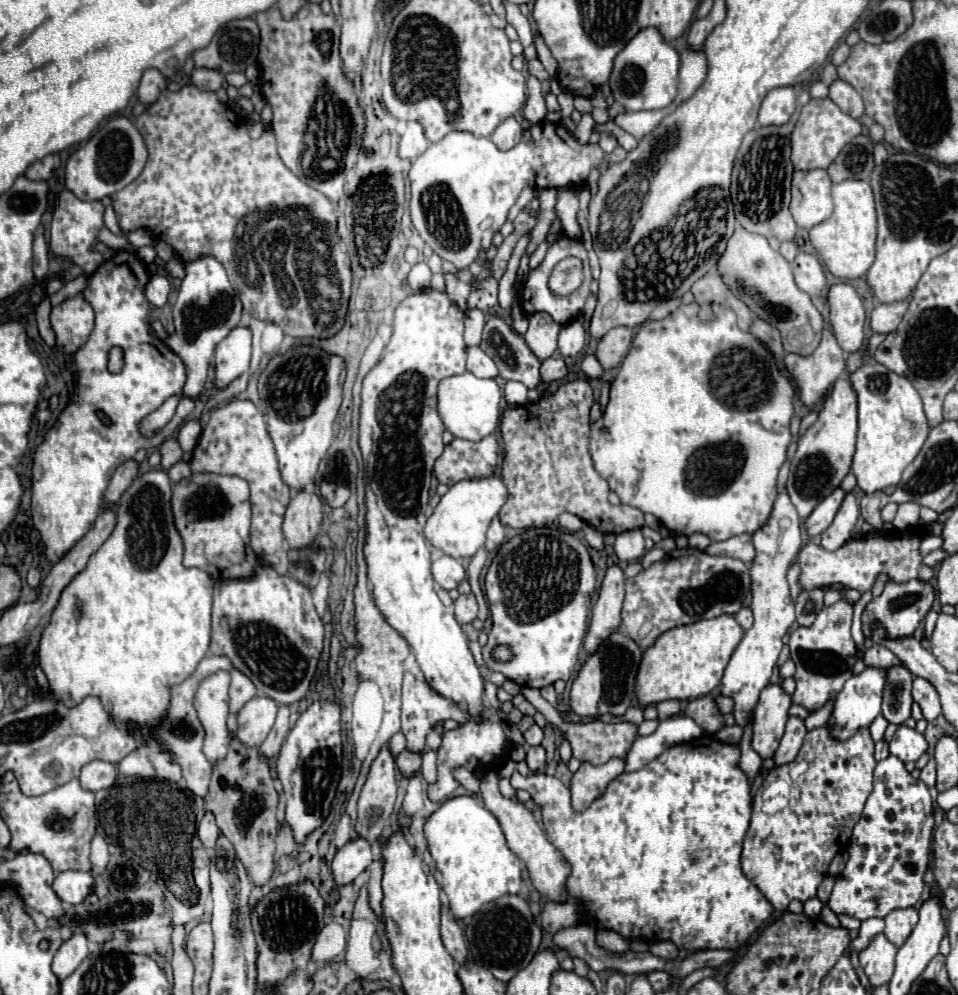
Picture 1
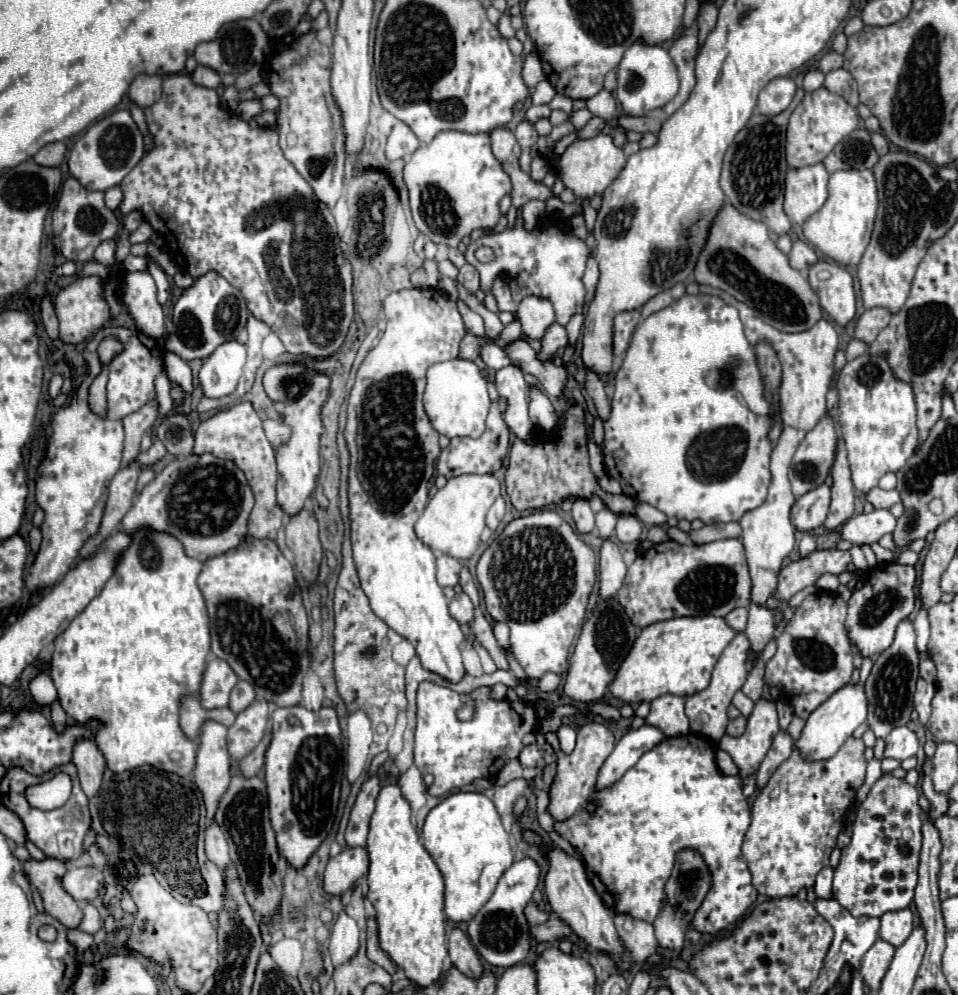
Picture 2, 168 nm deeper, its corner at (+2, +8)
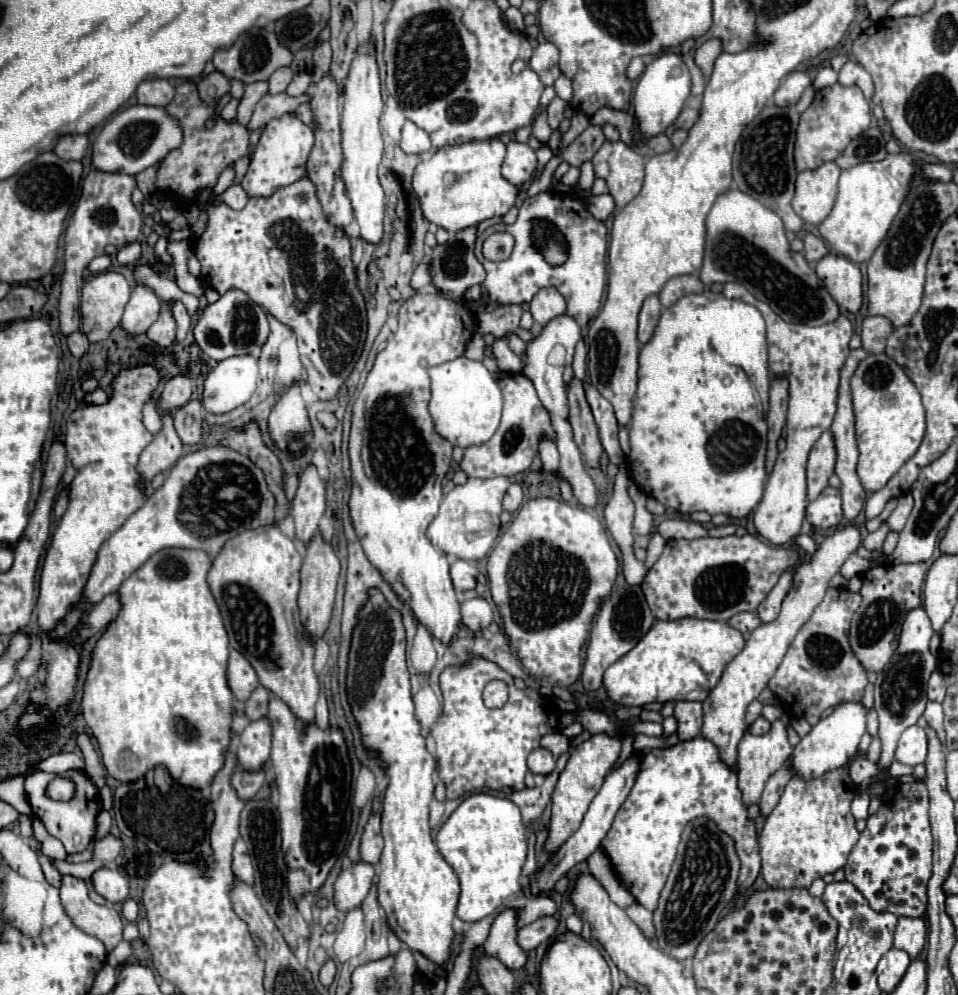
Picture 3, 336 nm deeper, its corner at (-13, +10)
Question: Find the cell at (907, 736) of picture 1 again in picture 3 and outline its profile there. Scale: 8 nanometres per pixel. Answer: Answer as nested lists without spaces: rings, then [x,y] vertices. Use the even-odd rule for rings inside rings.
[[[909,726],[899,740],[895,758],[901,764],[909,764],[909,766],[923,764],[927,758],[927,734],[925,734],[925,730],[919,726]]]

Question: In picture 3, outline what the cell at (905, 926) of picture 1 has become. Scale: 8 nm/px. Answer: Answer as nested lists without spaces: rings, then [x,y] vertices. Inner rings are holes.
[[[899,918],[895,930],[895,948],[905,950],[911,958],[917,958],[925,946],[927,926],[923,918]]]

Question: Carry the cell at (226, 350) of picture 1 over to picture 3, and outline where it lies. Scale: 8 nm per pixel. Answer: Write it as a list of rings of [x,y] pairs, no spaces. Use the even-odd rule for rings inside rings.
[[[231,356],[209,372],[203,384],[201,404],[209,414],[227,414],[249,402],[257,388],[257,360],[253,356]]]

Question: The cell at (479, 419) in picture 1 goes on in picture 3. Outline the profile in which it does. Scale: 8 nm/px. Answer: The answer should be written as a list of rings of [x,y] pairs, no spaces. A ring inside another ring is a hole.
[[[459,356],[455,360],[433,366],[429,370],[429,376],[431,376],[429,412],[437,434],[445,438],[451,446],[459,448],[487,442],[499,426],[503,396],[495,378],[483,366],[483,362]]]

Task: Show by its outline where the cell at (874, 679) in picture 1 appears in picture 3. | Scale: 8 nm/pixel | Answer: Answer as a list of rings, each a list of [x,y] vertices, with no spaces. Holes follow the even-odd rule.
[[[845,702],[835,706],[835,710],[829,716],[821,718],[811,728],[811,732],[805,738],[801,738],[801,742],[793,748],[791,770],[799,774],[803,780],[813,780],[823,776],[825,772],[831,772],[835,768],[849,764],[849,760],[857,752],[857,744],[865,734],[865,728],[867,728],[867,710],[863,708],[863,704]]]

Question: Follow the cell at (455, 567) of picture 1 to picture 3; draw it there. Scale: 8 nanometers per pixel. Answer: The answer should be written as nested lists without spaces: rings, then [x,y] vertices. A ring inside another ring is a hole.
[[[451,560],[451,580],[457,592],[465,592],[465,590],[473,590],[477,584],[477,566],[473,562],[467,560]]]

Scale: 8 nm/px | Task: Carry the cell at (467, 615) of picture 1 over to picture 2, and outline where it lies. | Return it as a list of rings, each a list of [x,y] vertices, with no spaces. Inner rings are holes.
[[[462,592],[456,594],[454,600],[450,602],[450,614],[460,622],[460,624],[470,624],[474,618],[474,606],[470,602],[470,598]]]

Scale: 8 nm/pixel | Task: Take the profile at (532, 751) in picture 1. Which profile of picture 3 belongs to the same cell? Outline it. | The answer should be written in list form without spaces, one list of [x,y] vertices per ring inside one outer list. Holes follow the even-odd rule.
[[[537,748],[529,754],[527,758],[527,766],[533,774],[551,774],[555,768],[555,758],[547,748]]]

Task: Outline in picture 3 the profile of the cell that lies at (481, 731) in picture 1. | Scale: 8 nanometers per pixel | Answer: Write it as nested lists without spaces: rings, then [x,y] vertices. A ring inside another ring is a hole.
[[[471,656],[467,664],[447,666],[441,672],[443,714],[433,728],[431,736],[437,746],[439,778],[447,788],[447,798],[455,800],[481,788],[523,790],[523,778],[527,772],[527,756],[539,748],[539,740],[559,728],[561,710],[557,704],[541,696],[533,688],[517,690],[513,678],[501,670],[495,662]],[[491,680],[503,680],[509,684],[509,700],[503,708],[487,708],[483,704],[483,688]]]

